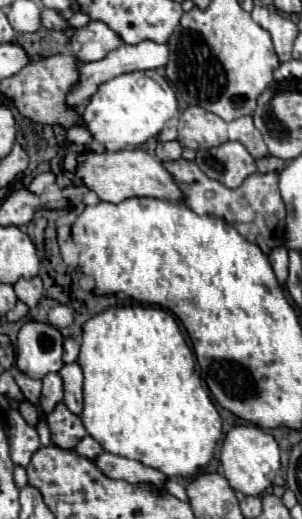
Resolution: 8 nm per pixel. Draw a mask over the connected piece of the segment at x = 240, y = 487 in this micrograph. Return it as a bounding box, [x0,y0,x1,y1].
[221,425,279,495]

